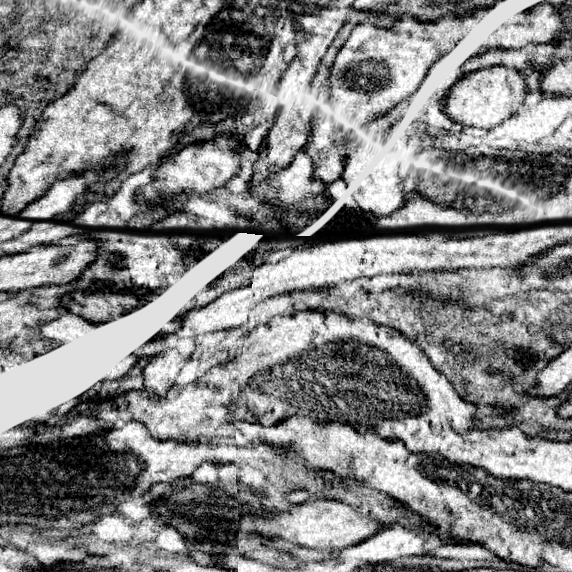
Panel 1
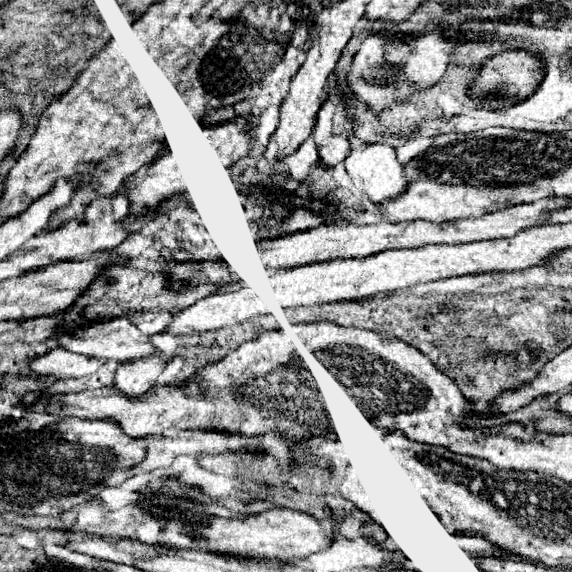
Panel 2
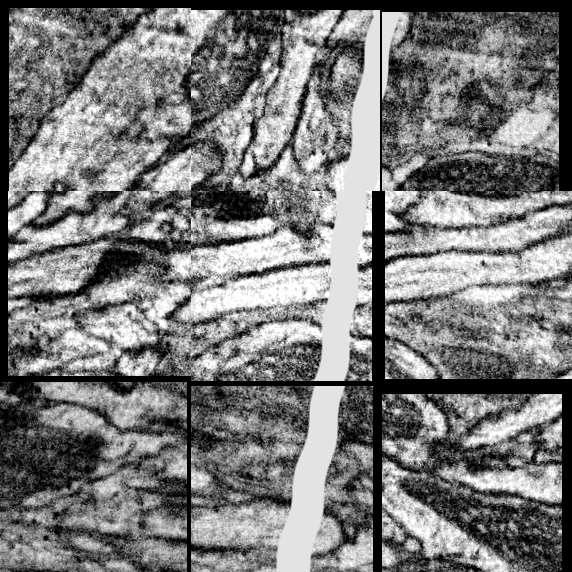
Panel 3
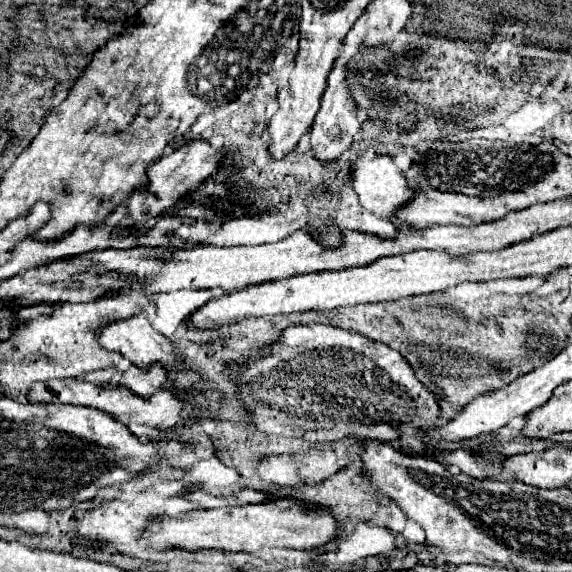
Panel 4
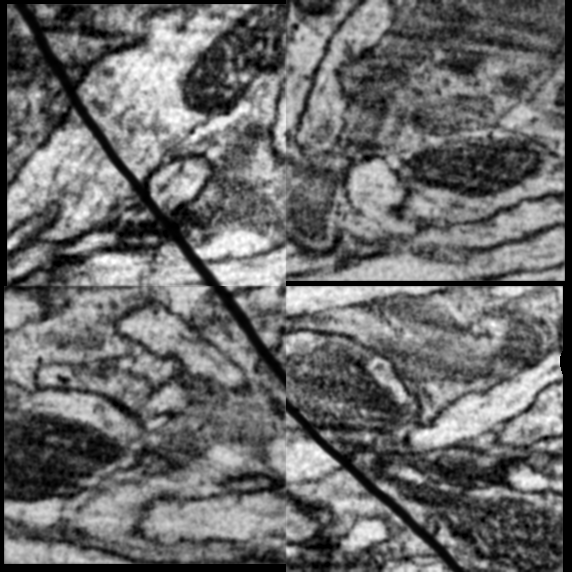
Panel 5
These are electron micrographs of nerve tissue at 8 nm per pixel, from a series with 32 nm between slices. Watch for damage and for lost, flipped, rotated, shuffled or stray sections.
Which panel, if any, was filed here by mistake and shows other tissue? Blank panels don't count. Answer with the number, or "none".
none

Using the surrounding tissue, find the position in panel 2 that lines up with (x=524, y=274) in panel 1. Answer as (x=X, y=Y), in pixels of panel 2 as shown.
(x=525, y=273)

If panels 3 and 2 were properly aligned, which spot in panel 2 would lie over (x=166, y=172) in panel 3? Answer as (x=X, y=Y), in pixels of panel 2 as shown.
(x=154, y=174)

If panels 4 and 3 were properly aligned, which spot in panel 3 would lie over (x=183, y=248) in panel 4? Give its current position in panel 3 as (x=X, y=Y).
(x=180, y=240)

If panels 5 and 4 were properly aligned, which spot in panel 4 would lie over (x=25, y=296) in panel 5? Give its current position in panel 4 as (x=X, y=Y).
(x=16, y=309)

